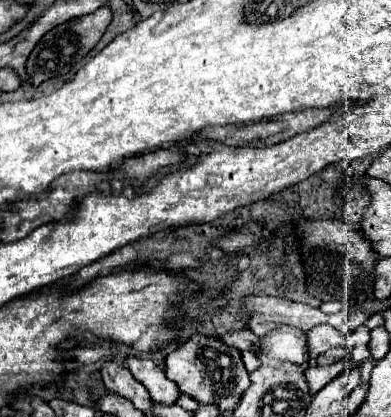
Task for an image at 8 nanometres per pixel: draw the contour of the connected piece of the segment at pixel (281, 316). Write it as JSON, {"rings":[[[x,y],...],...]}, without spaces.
{"rings":[[[248,296],[242,306],[244,314],[252,314],[252,320],[248,322],[248,328],[264,338],[272,328],[276,326],[294,326],[302,332],[308,332],[310,328],[318,324],[330,324],[336,330],[348,334],[346,328],[346,312],[338,314],[324,314],[318,308],[312,308],[308,304],[292,302],[286,298],[272,298],[272,296]]]}

